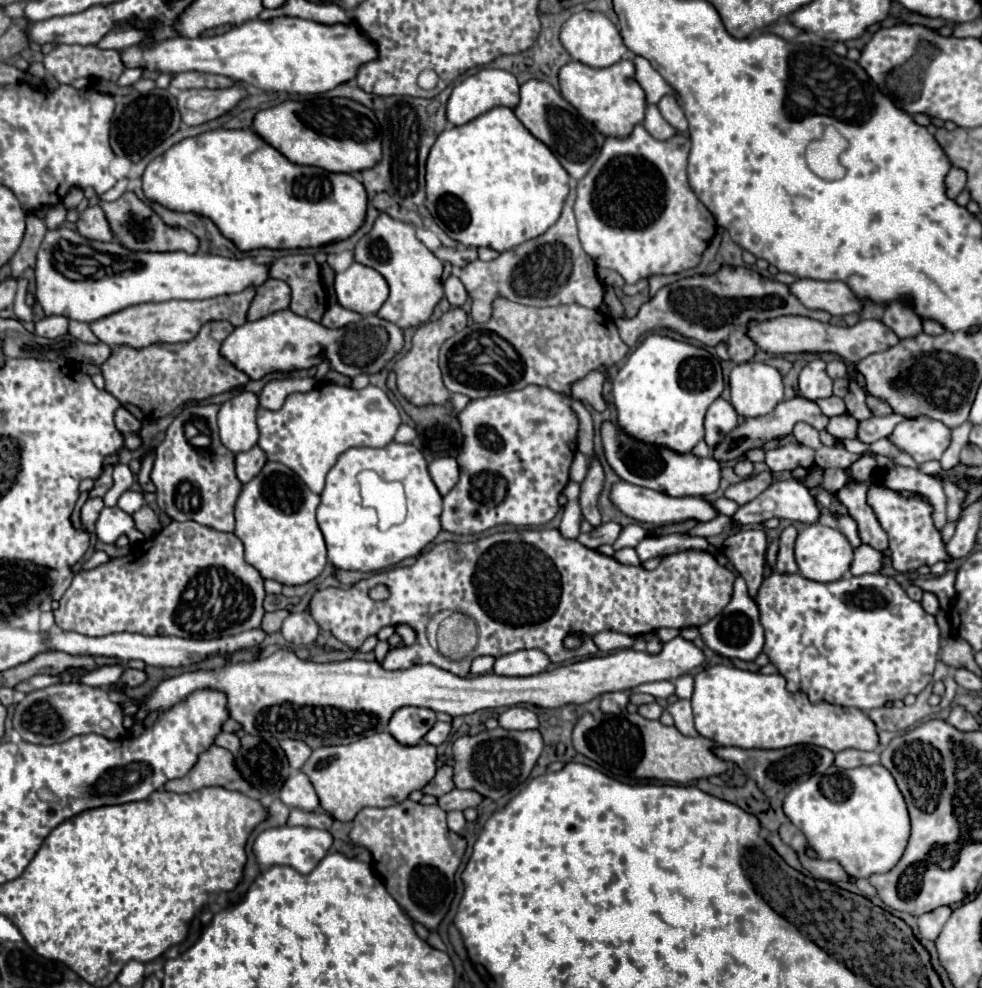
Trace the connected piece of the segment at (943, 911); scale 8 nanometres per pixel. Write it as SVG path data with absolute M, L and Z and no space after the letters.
M940 906L940 908L934 908L932 912L920 914L918 916L918 926L920 926L922 936L928 938L928 940L936 940L936 936L940 934L944 922L948 920L950 912L952 912L950 906Z

